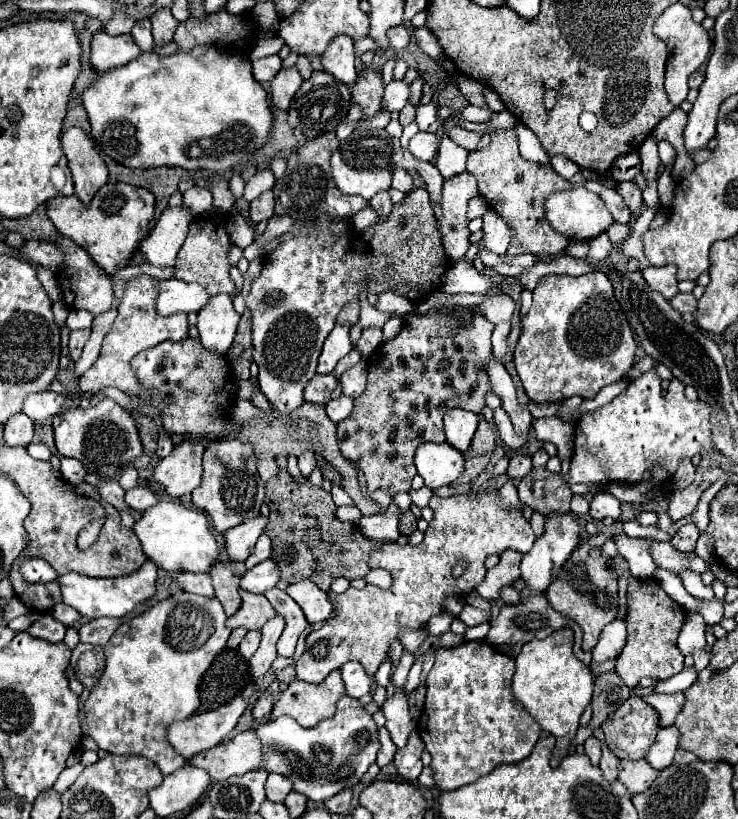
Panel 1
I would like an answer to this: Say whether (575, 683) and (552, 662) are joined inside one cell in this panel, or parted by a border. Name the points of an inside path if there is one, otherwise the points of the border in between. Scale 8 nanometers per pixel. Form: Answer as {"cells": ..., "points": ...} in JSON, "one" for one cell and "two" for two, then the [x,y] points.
{"cells":"one","points":[[561,668]]}

